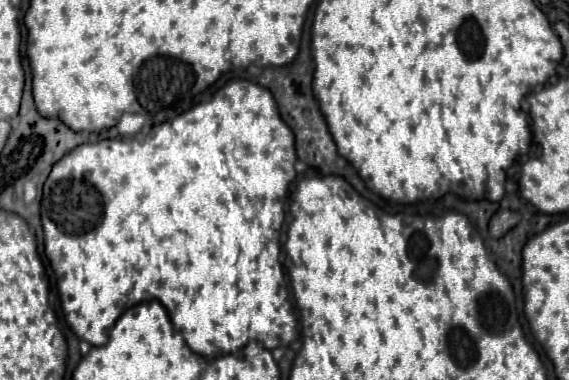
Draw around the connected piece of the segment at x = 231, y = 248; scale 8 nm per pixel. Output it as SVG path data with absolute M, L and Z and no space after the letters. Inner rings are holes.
M231 80L229 84L225 84L221 90L215 92L215 96L211 98L211 102L203 102L203 104L197 104L195 108L187 110L185 114L177 116L175 120L171 122L164 122L162 124L143 125L143 128L133 134L133 136L117 136L111 137L109 140L101 140L101 142L95 142L95 144L81 144L77 146L73 152L65 154L51 170L45 186L43 186L43 200L41 200L41 220L43 220L43 230L45 230L45 254L47 258L51 260L51 266L57 274L57 286L59 286L59 296L61 296L61 306L63 306L63 312L65 312L65 320L69 322L69 326L73 328L73 332L87 340L89 344L105 344L105 340L109 340L109 328L113 328L113 324L117 322L117 316L121 316L121 312L125 312L125 308L133 308L133 304L139 304L139 302L145 302L145 300L159 300L165 310L169 312L169 318L173 320L173 326L181 332L181 336L185 336L185 342L189 344L189 348L193 348L193 352L205 356L205 358L217 358L217 356L225 356L225 352L235 352L237 348L245 348L245 344L265 344L265 348L269 350L275 350L279 346L287 348L291 346L295 340L297 340L297 318L295 318L295 308L293 304L289 302L289 290L285 284L285 274L283 274L283 266L279 262L279 250L281 250L281 244L279 244L279 234L281 234L281 226L285 222L285 204L287 204L287 194L289 194L289 184L295 180L297 172L295 172L295 162L297 162L297 154L295 154L295 136L291 132L291 128L281 120L279 112L277 112L277 104L275 104L275 98L273 94L259 86L259 84L253 84L249 80Z

